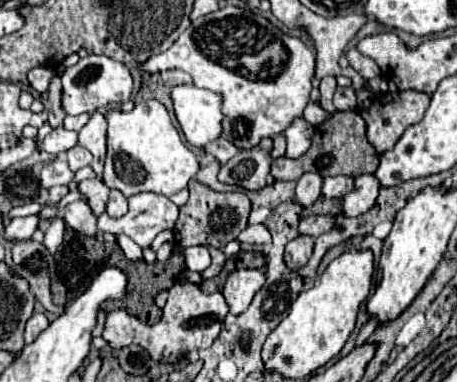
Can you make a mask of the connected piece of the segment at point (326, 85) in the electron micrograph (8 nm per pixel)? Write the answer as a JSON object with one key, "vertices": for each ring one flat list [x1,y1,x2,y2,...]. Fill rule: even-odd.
{"vertices":[[323,77,319,89,321,89,321,101,319,101,319,105,321,105,325,111,335,113,335,107,333,107,333,103,331,103,331,97,333,97,333,93,335,93,335,89,337,89,335,77]]}

